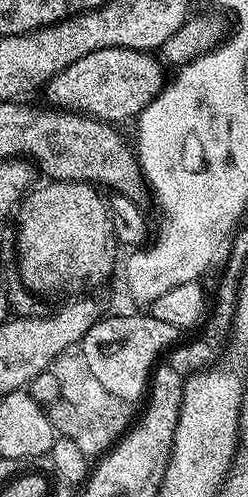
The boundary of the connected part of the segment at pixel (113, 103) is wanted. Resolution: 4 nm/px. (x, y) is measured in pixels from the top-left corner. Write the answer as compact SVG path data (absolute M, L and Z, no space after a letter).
M105 47L101 51L89 51L77 63L62 69L56 77L52 77L45 86L45 94L52 106L60 111L74 111L85 117L96 117L98 121L120 123L126 117L138 118L139 112L163 90L165 76L164 66L154 52L125 47Z

